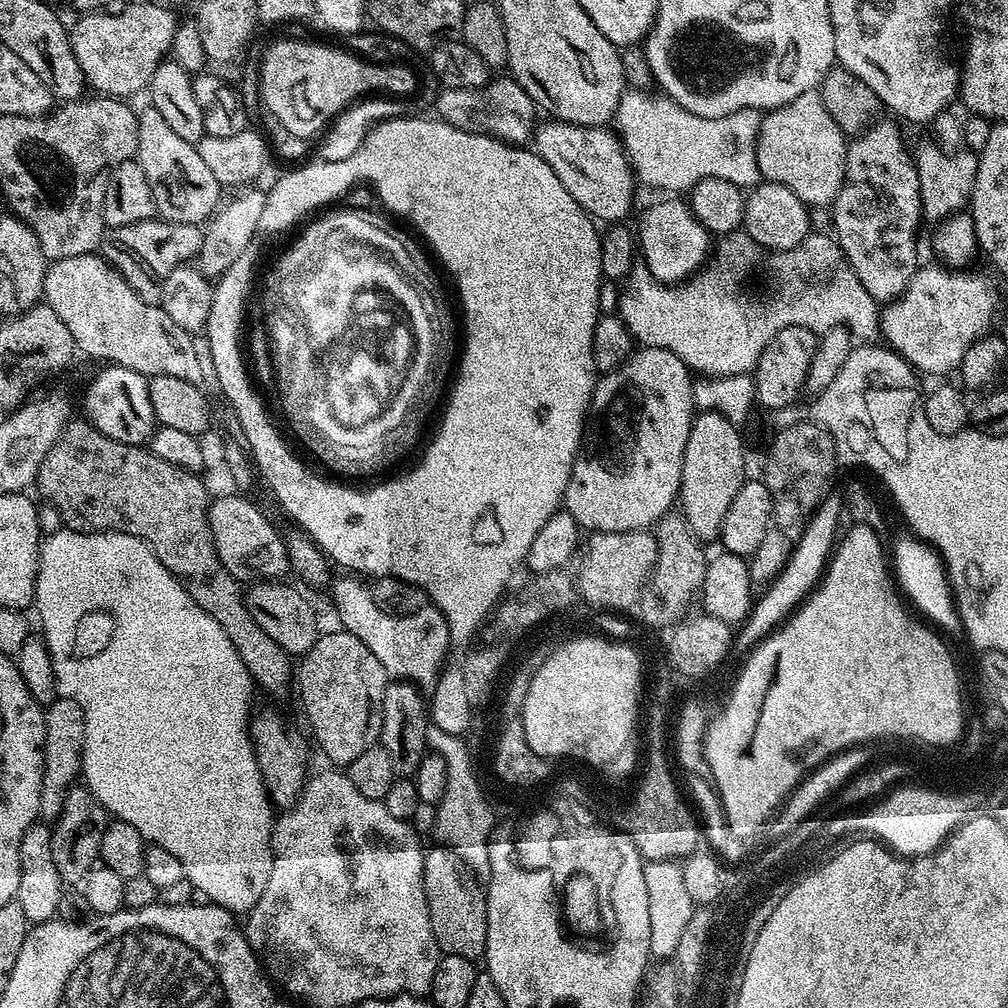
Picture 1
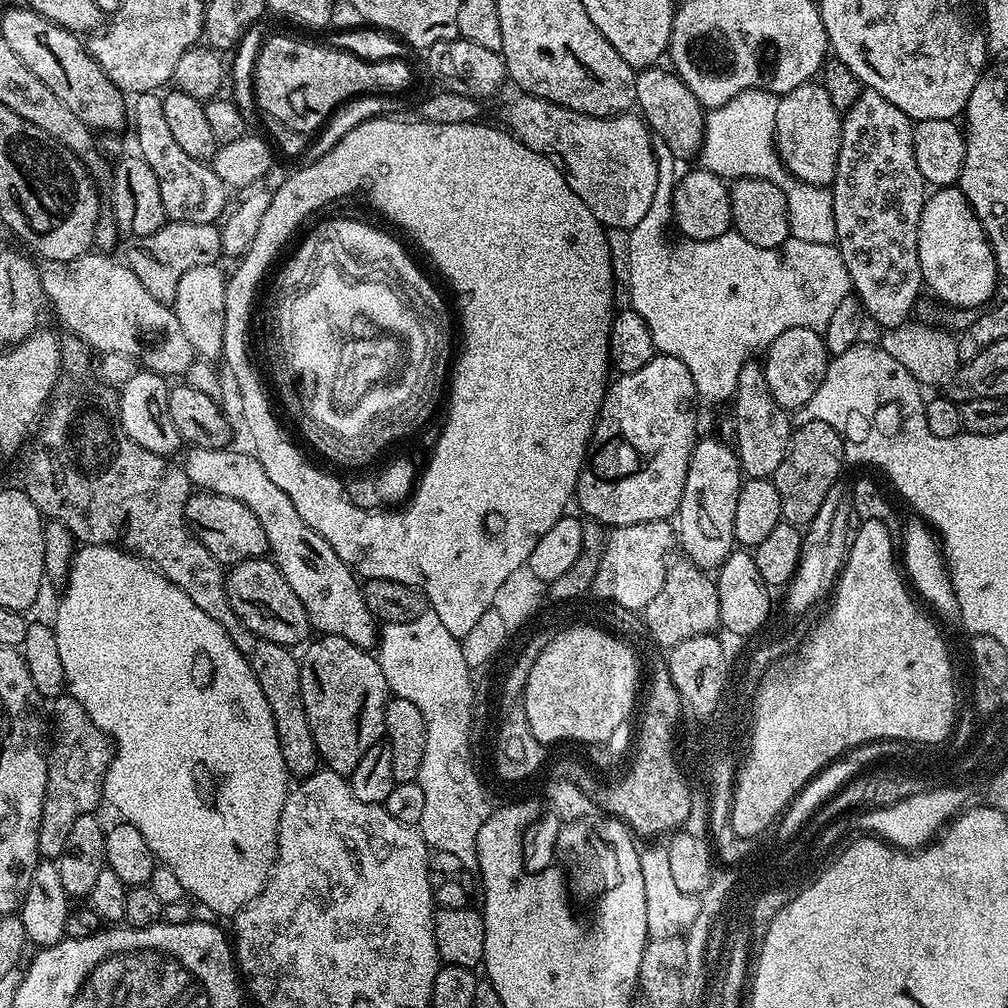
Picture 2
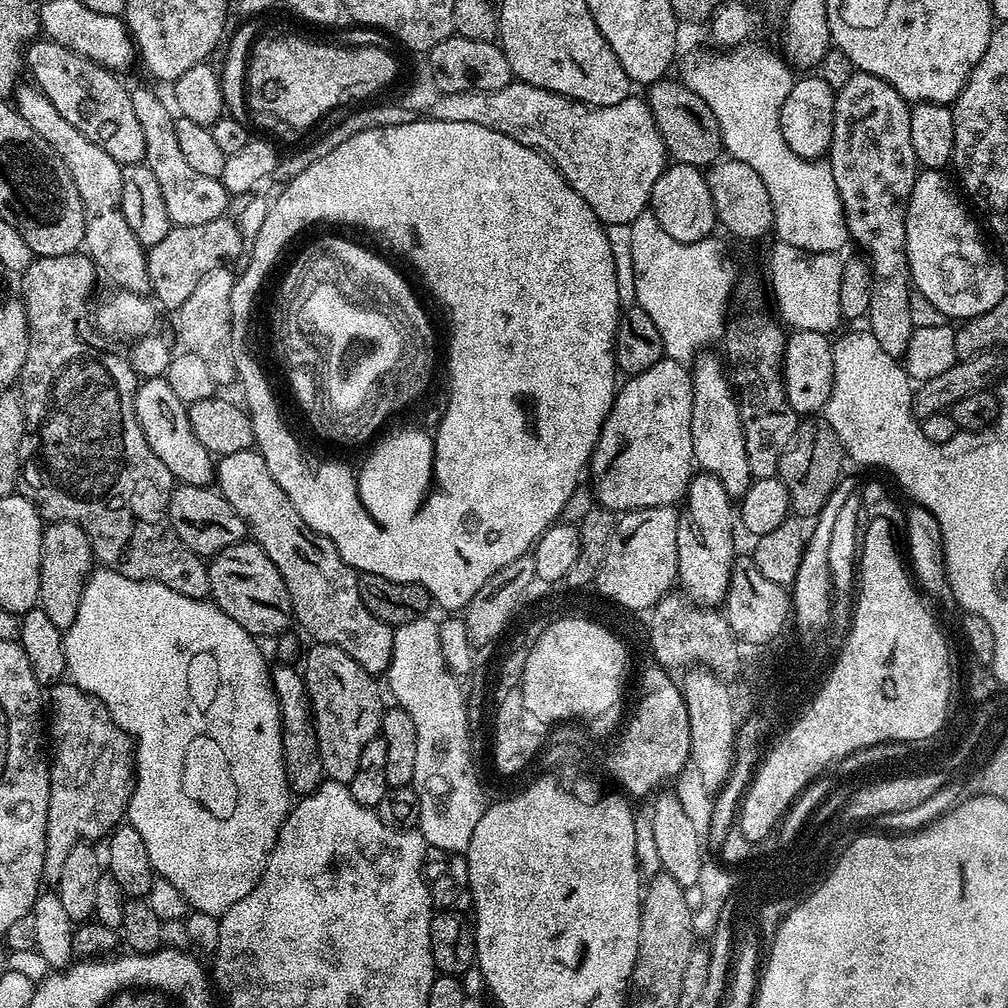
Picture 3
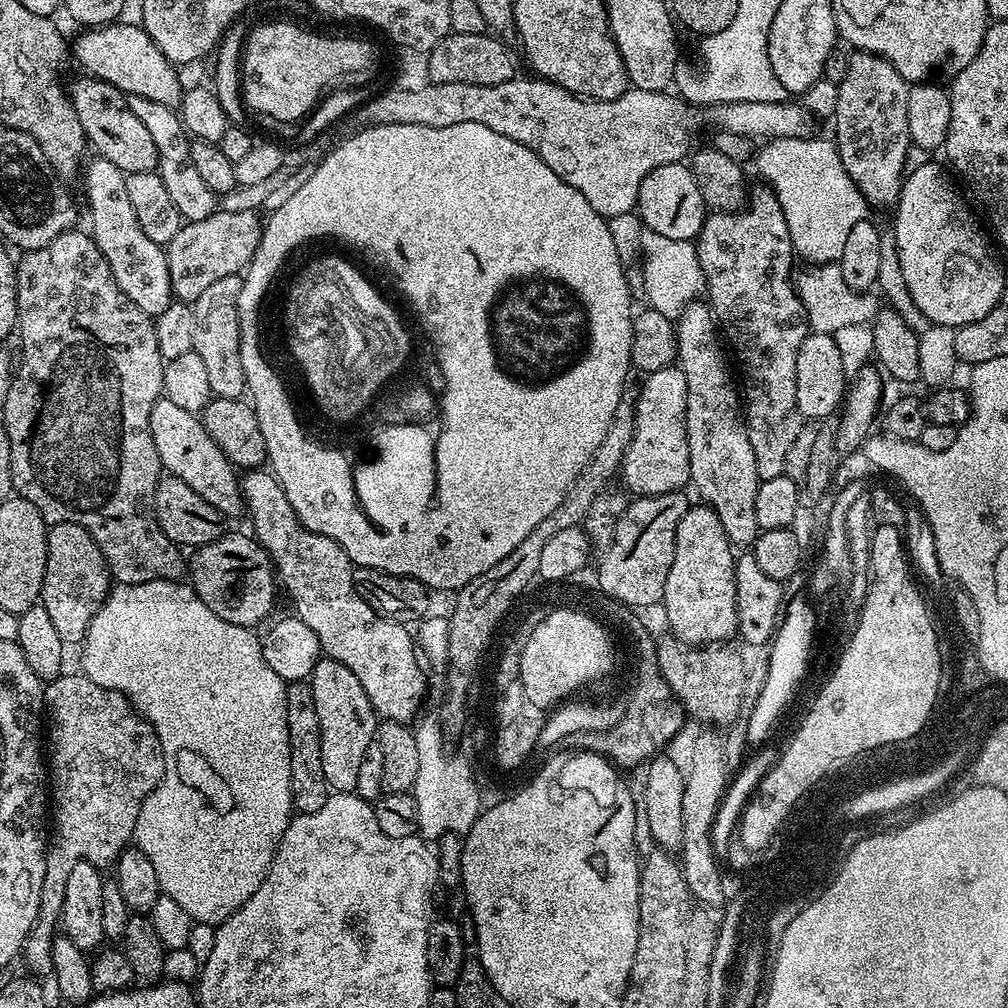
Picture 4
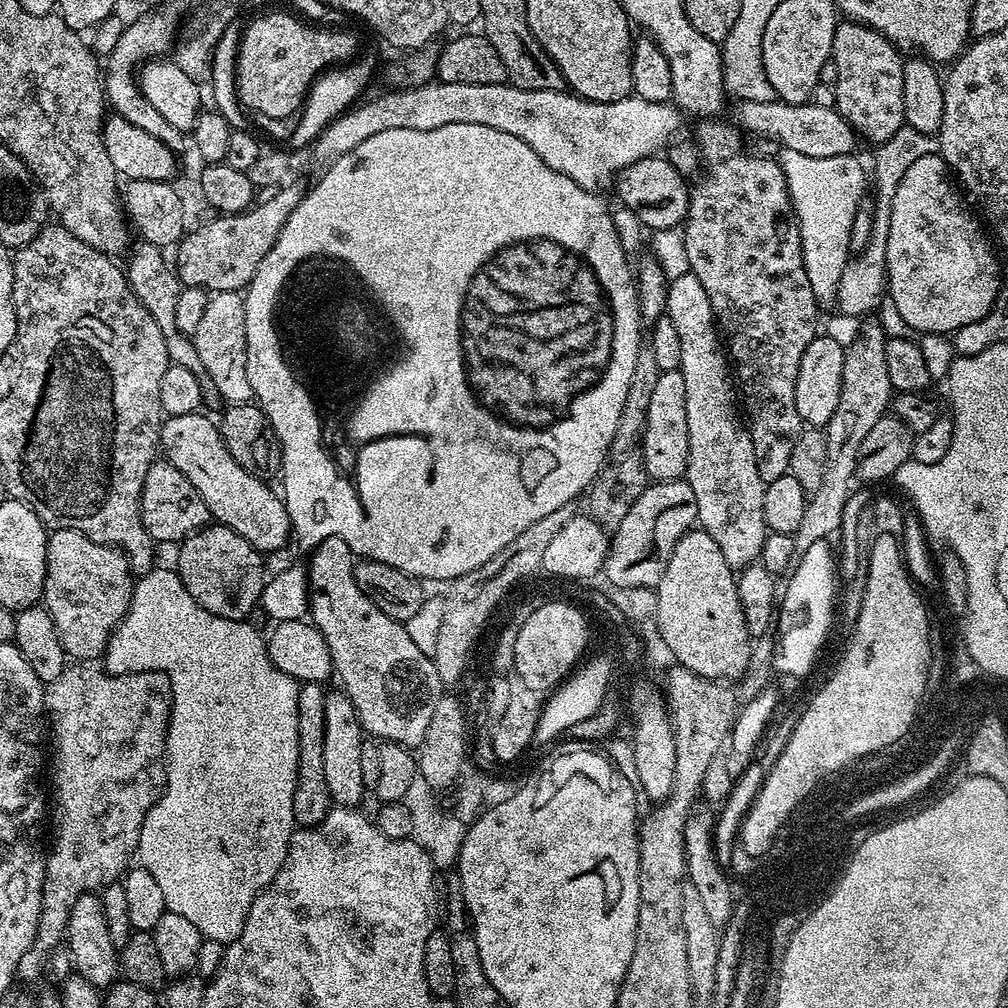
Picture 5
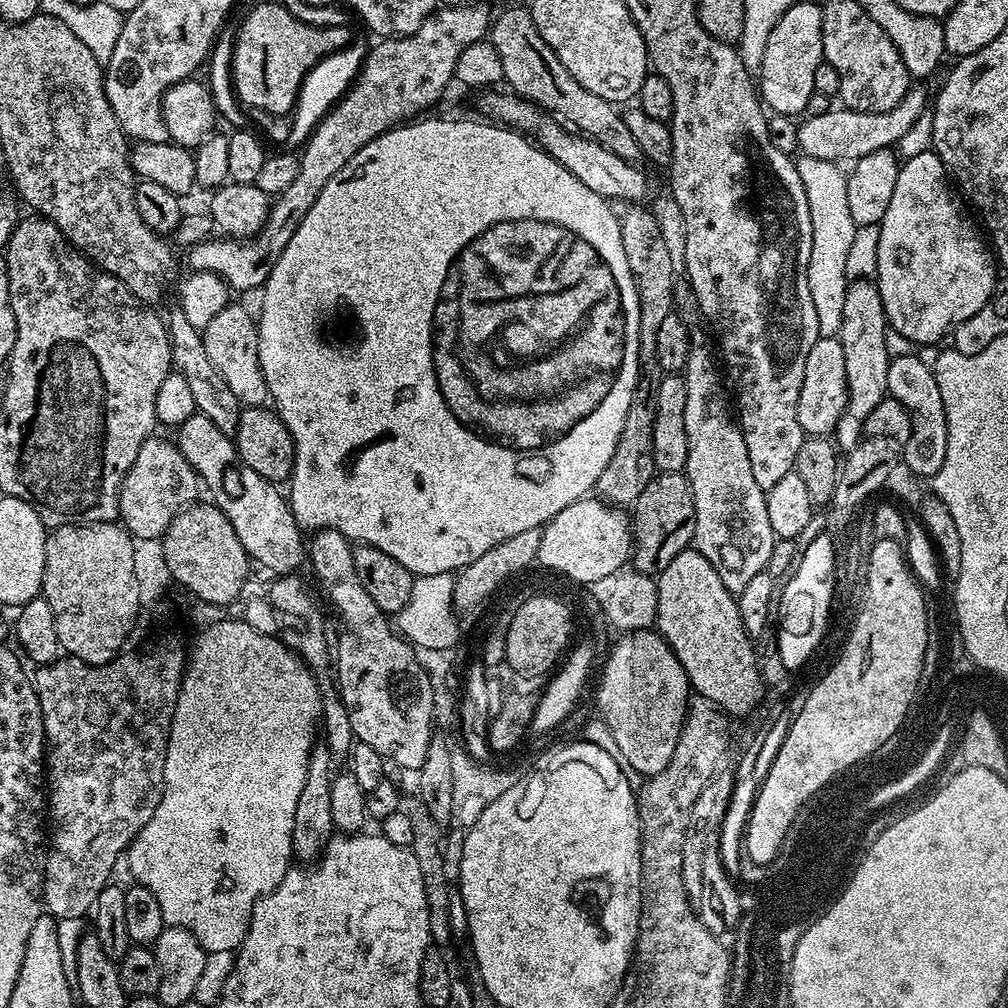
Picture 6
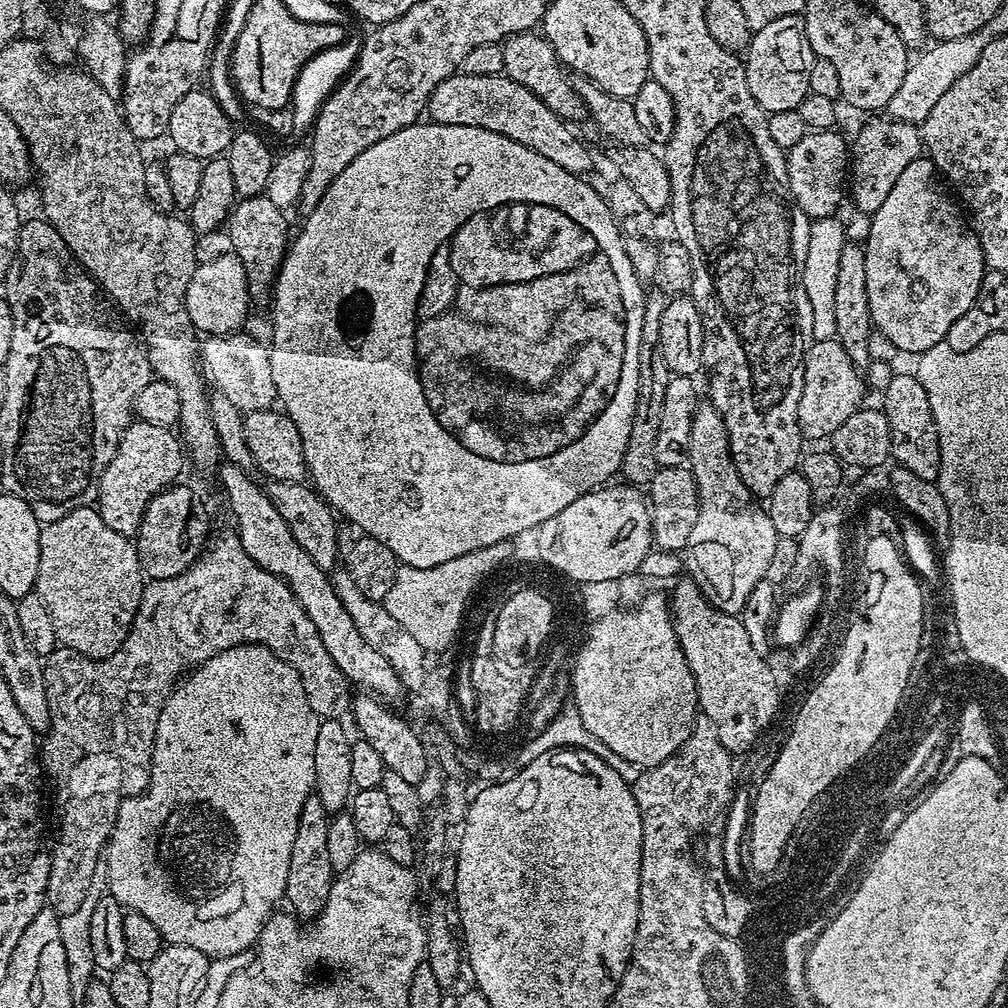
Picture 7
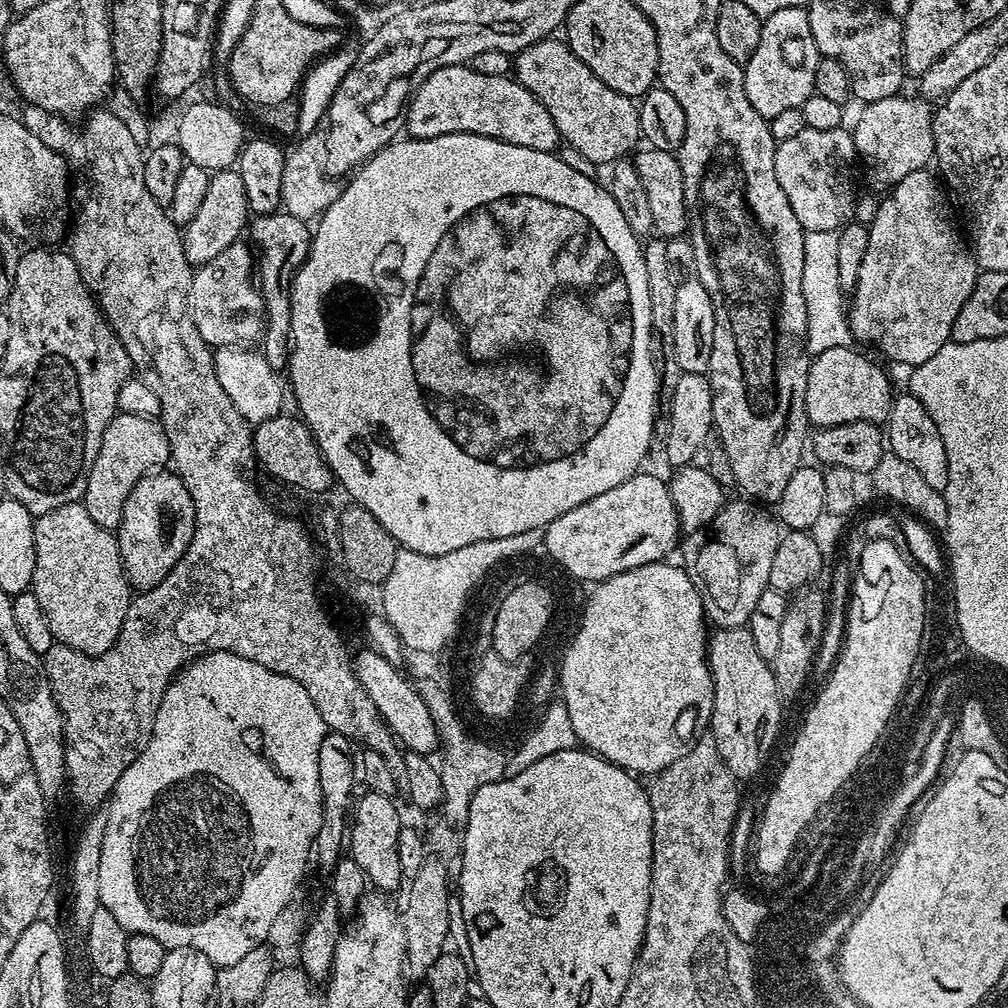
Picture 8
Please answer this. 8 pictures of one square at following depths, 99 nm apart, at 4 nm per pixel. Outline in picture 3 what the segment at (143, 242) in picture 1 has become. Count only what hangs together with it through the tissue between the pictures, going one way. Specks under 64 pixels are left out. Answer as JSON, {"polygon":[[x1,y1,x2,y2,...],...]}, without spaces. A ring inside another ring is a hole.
{"polygon":[[222,215,202,226,173,226,162,242,147,249,151,295,161,309,179,310,182,302,194,294,194,286,198,286,206,274,231,265,231,260,239,258,240,251,242,256,246,248,244,235,240,233,239,223,235,219,228,219,227,215]]}

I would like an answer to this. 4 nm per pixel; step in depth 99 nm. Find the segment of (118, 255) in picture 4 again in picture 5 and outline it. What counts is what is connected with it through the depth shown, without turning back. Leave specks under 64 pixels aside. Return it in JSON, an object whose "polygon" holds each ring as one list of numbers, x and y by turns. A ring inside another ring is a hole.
{"polygon":[[143,242,137,243,137,245,137,248,135,245,131,249,130,255,127,257,127,259,129,258,128,264,126,263,128,284,134,290,138,302,142,302,142,306,146,306,146,310,150,310,150,318,154,318,154,322,158,322,158,330,162,330,162,338,166,338,166,354,169,361,178,366,186,366,186,370,190,370,190,374,200,377,205,405,210,406,214,402,217,403,218,397,214,382,210,382,210,378,206,376,206,366,202,366,202,358,198,358,198,350,194,346,192,337,182,334,182,330,178,330,178,322,174,322,178,294,182,287,175,267,170,263,169,257,168,260,164,257,167,255,158,246]]}

